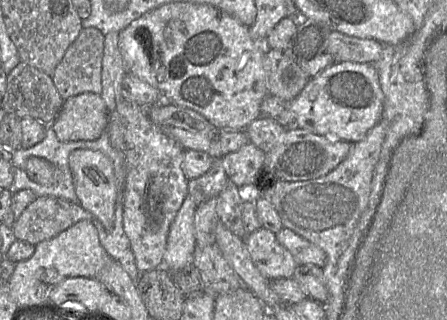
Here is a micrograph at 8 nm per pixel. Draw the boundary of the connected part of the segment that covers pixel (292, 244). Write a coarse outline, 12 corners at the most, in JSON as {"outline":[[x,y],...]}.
{"outline":[[283,227],[276,238],[298,265],[324,266],[325,252]]}

